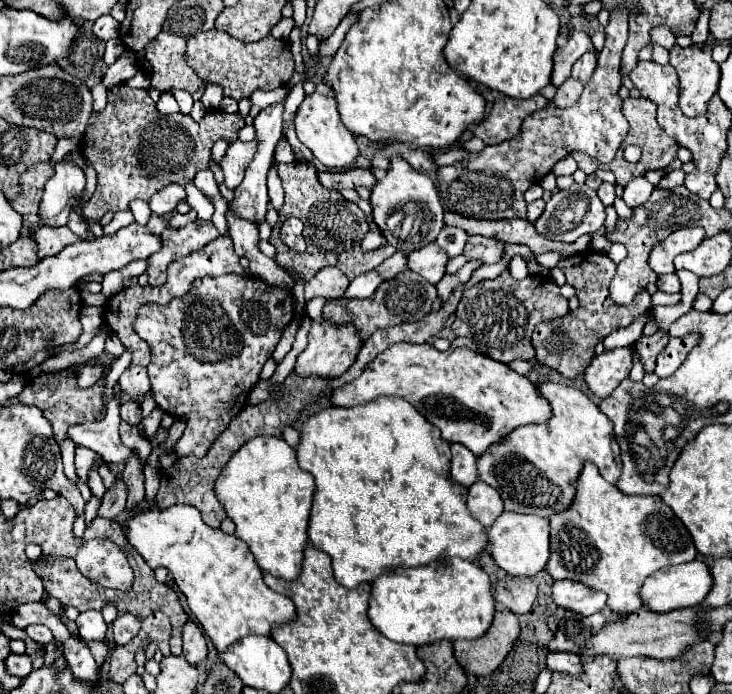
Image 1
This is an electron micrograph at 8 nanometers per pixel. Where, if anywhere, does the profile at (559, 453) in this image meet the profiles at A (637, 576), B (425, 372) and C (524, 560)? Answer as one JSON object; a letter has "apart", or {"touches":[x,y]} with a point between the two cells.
{"A":{"touches":[576,483]},"B":{"touches":[525,424]},"C":{"touches":[526,513]}}

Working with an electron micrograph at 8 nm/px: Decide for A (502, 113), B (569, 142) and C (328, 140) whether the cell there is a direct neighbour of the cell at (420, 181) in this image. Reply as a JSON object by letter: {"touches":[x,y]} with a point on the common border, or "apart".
{"A":"apart","B":{"touches":[439,197]},"C":"apart"}

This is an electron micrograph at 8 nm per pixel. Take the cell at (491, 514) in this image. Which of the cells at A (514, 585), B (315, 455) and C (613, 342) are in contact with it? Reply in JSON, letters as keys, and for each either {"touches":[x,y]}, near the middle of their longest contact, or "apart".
{"A":"apart","B":{"touches":[472,513]},"C":"apart"}

